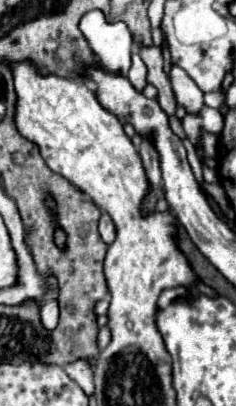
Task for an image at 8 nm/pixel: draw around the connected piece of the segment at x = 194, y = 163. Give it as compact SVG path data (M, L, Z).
M185 138L185 139L183 140L183 144L184 144L184 147L185 147L186 151L187 151L187 159L188 159L188 162L189 162L189 164L190 164L190 166L191 166L191 168L192 168L192 171L193 171L193 173L194 173L194 175L195 175L195 178L196 178L197 182L199 183L199 185L201 186L203 193L204 193L205 195L207 195L206 191L205 191L205 190L203 189L203 187L202 187L202 183L203 183L202 167L201 167L200 160L199 160L199 158L198 158L198 156L197 156L197 154L196 154L196 150L195 150L193 144L188 140L188 138Z

